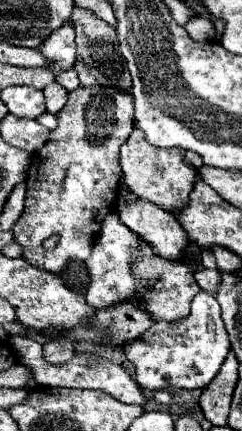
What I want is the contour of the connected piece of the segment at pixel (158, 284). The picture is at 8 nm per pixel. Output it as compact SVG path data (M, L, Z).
M113 213L103 219L101 233L93 245L91 257L87 259L87 269L91 277L87 303L97 311L123 301L137 301L153 321L179 321L181 317L189 315L191 299L197 295L197 291L201 291L185 259L165 259L157 255L153 249L149 249L149 243L145 243L137 233L129 231L119 215Z

